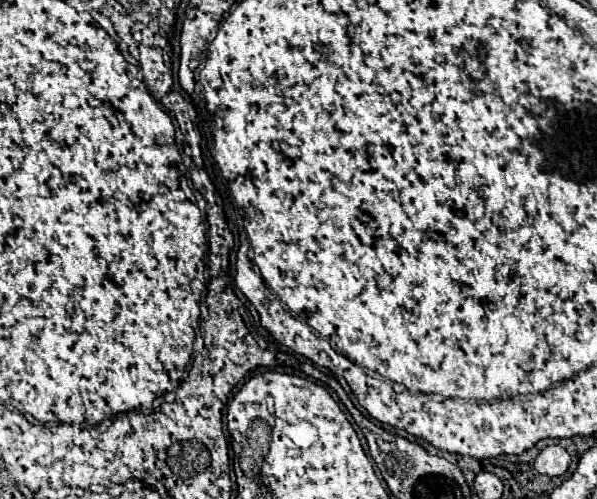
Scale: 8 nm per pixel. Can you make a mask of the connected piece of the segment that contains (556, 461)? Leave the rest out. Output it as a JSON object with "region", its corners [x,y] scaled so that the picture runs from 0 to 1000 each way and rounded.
{"region":[[[935,890],[915,894],[894,926],[894,938],[915,954],[941,954],[948,950],[951,934],[955,934],[955,910]]]}

